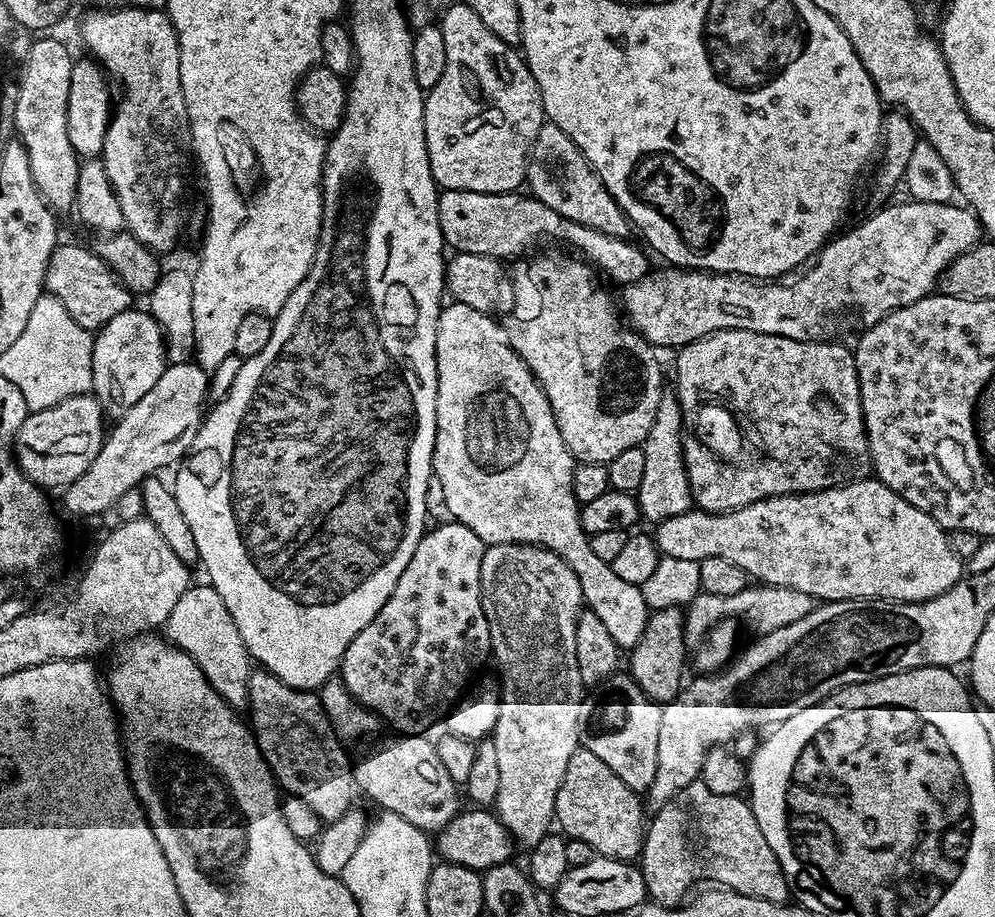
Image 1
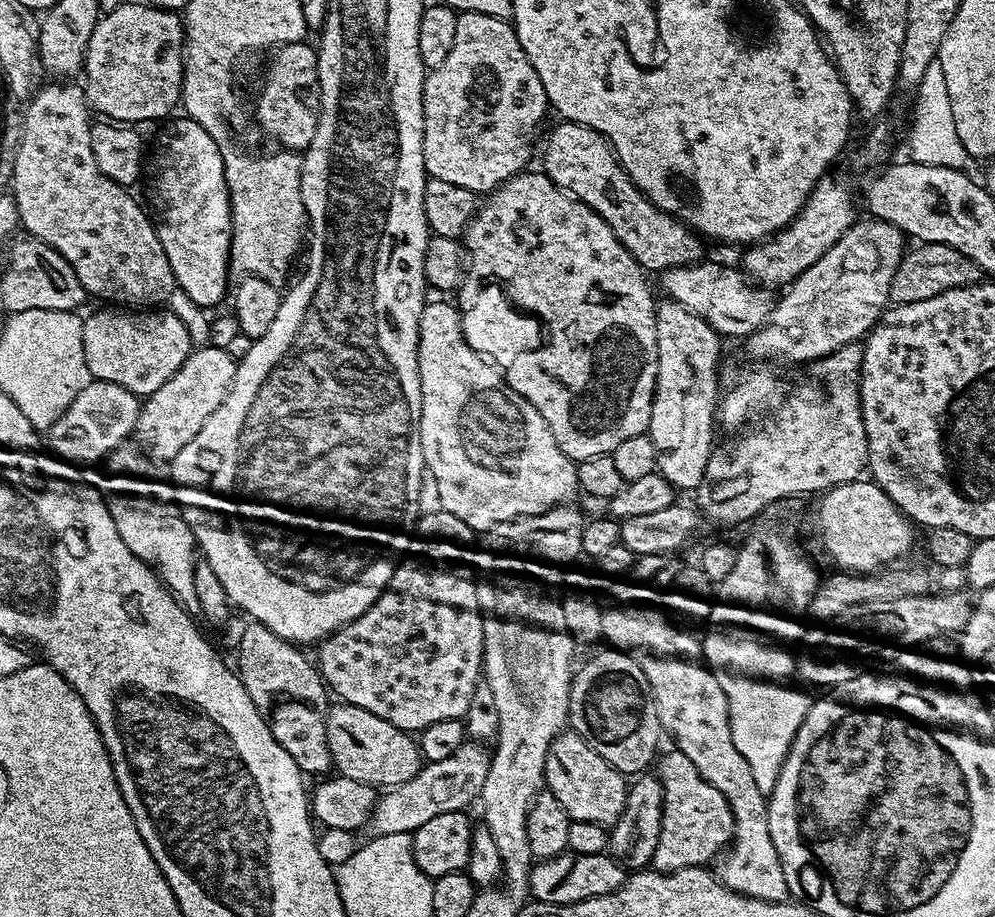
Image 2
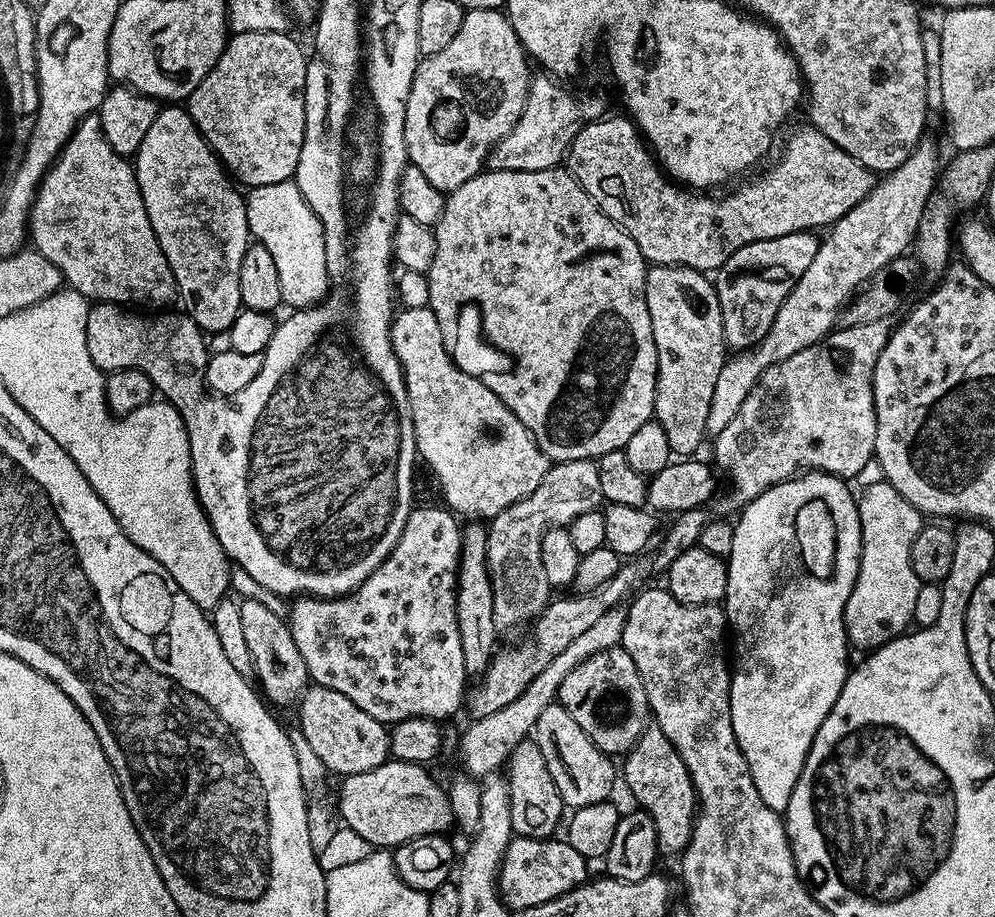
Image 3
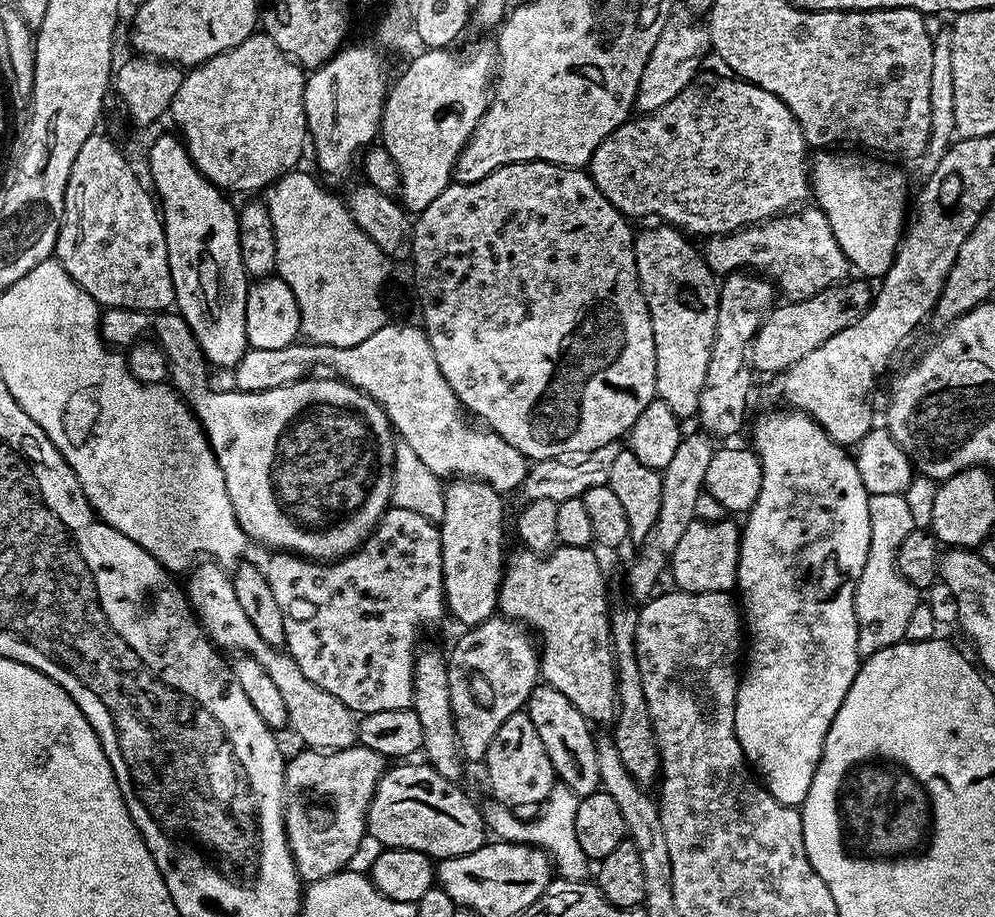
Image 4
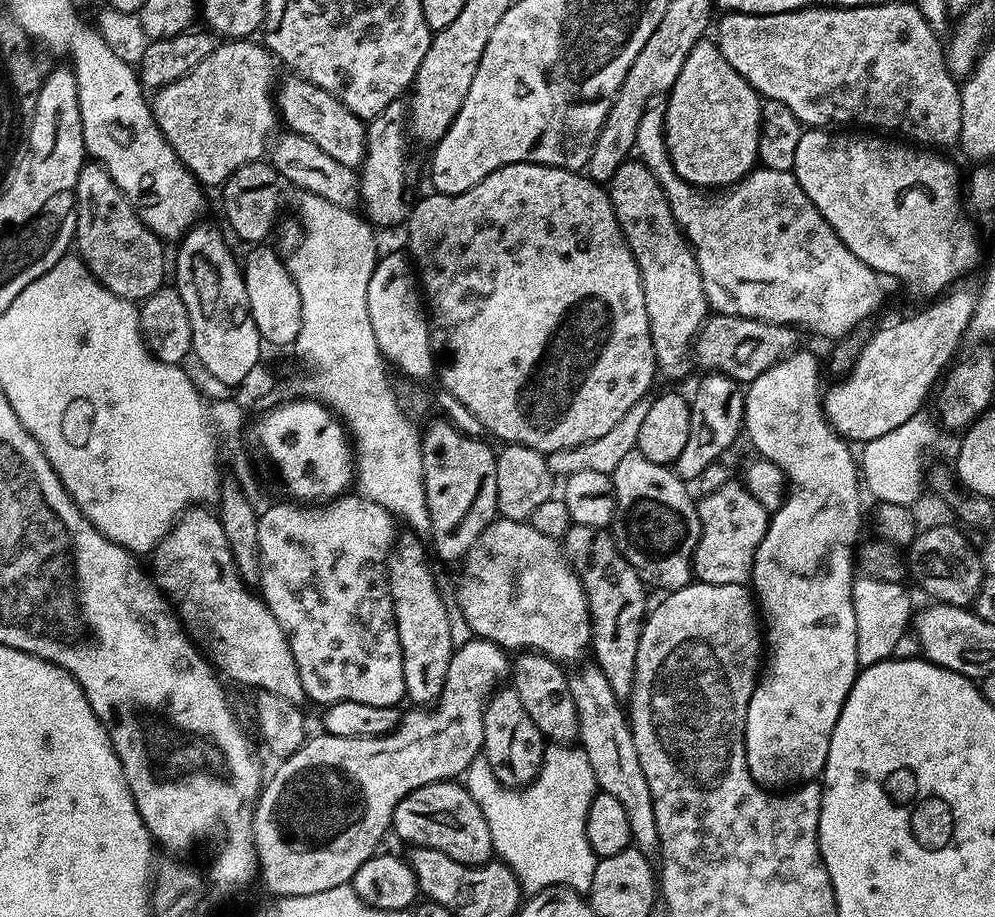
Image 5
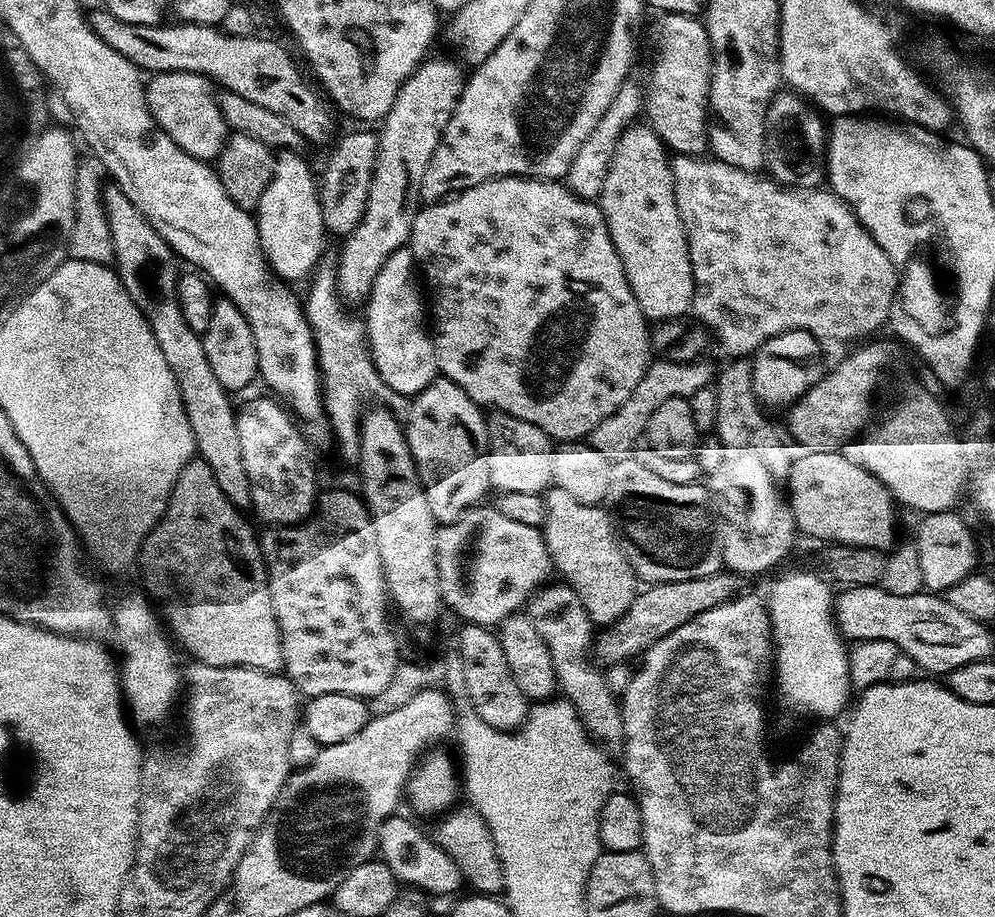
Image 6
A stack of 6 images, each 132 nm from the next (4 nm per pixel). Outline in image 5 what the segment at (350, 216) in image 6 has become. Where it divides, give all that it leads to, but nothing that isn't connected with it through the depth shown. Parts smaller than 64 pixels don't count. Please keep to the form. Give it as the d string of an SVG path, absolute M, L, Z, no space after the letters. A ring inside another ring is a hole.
M397 102L386 106L380 116L375 116L367 125L368 141L364 151L364 163L358 169L360 182L359 203L364 204L363 215L369 224L380 228L403 225L408 219L408 144L406 139L406 108Z

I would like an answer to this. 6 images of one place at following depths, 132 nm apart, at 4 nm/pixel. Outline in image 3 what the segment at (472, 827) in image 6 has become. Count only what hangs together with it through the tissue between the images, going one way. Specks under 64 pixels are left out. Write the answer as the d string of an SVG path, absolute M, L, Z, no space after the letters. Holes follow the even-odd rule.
M390 758L382 766L374 766L374 770L366 770L362 774L354 774L353 776L343 777L340 784L340 810L338 806L338 816L341 821L350 830L354 830L358 834L358 838L365 845L371 846L376 850L395 850L400 844L405 844L410 838L415 836L438 836L447 833L453 827L454 821L452 819L452 811L450 810L450 802L448 801L448 793L443 787L441 789L436 785L434 777L428 773L429 769L422 764L411 764L410 762L402 762L401 760Z

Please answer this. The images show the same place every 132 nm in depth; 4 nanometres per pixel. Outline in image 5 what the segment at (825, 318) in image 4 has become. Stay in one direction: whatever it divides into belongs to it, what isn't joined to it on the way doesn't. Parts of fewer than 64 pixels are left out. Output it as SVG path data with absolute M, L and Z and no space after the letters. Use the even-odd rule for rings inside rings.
M709 315L700 328L692 345L695 363L704 370L715 370L724 376L731 376L741 385L751 384L758 374L766 374L770 366L782 362L782 358L801 347L801 333L791 324L771 324L754 318L741 316Z

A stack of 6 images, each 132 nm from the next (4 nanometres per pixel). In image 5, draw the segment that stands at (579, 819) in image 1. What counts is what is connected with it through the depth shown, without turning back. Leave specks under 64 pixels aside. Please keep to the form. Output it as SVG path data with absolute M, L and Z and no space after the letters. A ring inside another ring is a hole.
M524 650L510 664L510 686L522 701L526 714L538 726L545 741L553 744L572 744L580 735L578 712L574 706L574 694L570 694L569 673L557 661L540 652Z

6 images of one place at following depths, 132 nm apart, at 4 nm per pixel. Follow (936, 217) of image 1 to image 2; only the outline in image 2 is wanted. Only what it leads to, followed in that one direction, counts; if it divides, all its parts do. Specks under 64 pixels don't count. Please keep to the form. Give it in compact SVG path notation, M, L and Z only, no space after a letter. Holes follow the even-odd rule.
M697 262L685 268L667 268L659 277L660 288L667 299L686 306L698 318L706 321L721 337L747 338L768 320L774 307L774 296L769 289L751 281L739 267Z

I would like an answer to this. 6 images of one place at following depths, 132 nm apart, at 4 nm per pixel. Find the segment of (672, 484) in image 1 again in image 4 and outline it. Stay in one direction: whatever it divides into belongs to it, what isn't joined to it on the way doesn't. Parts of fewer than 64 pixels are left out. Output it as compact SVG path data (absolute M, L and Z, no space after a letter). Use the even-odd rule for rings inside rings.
M661 223L660 228L644 228L635 233L632 245L636 255L636 269L640 288L644 291L646 306L650 310L650 322L654 330L654 354L656 355L656 395L674 414L681 418L695 417L700 411L700 395L706 382L706 366L710 366L710 350L716 337L718 302L720 290L714 275L703 255L691 244L680 229Z

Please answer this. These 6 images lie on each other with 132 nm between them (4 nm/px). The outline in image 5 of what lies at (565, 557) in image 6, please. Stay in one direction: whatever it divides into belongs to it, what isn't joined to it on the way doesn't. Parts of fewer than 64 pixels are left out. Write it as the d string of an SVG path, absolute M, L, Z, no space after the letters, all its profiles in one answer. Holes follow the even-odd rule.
M573 524L563 538L562 547L565 556L572 561L572 567L580 575L580 581L586 590L588 609L592 615L592 642L590 648L593 653L596 651L594 663L597 668L602 670L602 674L606 674L606 682L610 682L610 690L614 690L617 699L621 702L627 701L631 697L632 687L634 686L638 642L644 629L646 613L650 608L648 596L644 593L646 591L645 582L636 573L634 566L630 566L628 559L620 552L611 531Z

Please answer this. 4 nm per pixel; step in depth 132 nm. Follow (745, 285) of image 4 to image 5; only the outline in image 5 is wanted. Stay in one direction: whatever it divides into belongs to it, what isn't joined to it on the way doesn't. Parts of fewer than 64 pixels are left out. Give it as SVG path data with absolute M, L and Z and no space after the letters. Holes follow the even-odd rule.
M713 371L704 374L700 380L700 389L696 397L690 400L690 438L686 438L686 447L678 454L674 471L685 482L699 481L706 466L717 463L720 456L739 436L744 427L744 392L741 385L731 376Z

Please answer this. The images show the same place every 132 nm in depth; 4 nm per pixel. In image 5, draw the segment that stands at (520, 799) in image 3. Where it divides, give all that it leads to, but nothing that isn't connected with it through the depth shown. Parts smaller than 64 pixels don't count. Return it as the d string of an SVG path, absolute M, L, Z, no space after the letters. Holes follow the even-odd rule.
M500 686L484 705L484 747L482 759L494 770L494 778L505 788L527 788L540 772L546 741L538 726L526 714L522 701L511 686Z

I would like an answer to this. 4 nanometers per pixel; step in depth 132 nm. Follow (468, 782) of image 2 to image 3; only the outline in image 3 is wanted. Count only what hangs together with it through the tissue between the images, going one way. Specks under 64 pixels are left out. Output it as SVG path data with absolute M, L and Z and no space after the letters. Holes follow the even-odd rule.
M617 606L606 610L606 614L602 614L602 618L594 622L594 626L590 626L590 630L574 638L574 642L570 642L570 646L566 646L562 654L555 656L550 666L546 666L546 670L542 670L542 674L538 674L538 678L534 678L534 682L530 682L526 690L519 692L514 702L510 702L510 706L502 706L502 710L494 710L494 714L473 719L471 721L473 724L462 732L458 740L458 753L460 752L460 760L465 768L463 771L472 778L491 777L495 773L492 771L499 764L501 767L507 761L514 746L522 740L529 739L530 733L538 722L538 714L542 714L542 710L546 710L546 706L550 706L557 699L566 674L570 674L570 670L574 670L574 666L578 666L586 658L619 645L627 617L627 607Z

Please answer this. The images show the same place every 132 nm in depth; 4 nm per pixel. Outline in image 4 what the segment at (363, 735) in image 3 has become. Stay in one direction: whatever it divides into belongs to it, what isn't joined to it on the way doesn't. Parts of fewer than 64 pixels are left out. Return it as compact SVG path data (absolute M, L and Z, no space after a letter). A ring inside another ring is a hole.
M200 562L187 573L186 579L188 604L195 612L205 636L225 653L254 658L254 662L258 662L258 666L270 674L286 705L288 728L296 731L297 738L304 743L301 745L322 752L337 752L357 743L358 720L354 713L342 702L338 702L334 694L326 694L322 686L314 686L314 682L310 682L310 678L298 670L298 662L294 662L287 651L270 646L270 642L262 642L258 630L254 630L250 618L246 618L246 613L242 611L242 606L234 595L232 577L225 569L215 562Z

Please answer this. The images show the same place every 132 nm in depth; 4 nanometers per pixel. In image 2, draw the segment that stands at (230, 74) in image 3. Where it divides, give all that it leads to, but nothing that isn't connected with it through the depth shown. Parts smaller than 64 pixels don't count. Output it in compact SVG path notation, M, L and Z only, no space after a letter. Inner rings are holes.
M308 42L279 45L271 53L272 61L264 72L264 85L260 88L260 97L256 100L256 120L260 128L272 140L277 140L279 147L284 150L303 150L310 146L316 133L320 117L320 87L318 86L317 49Z

